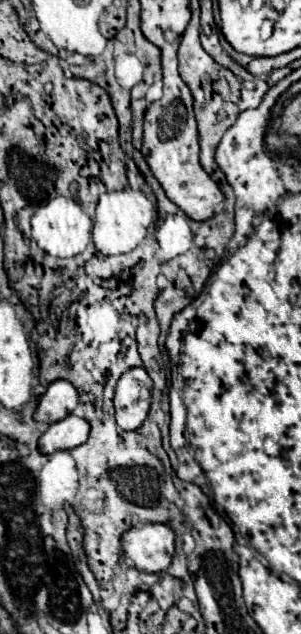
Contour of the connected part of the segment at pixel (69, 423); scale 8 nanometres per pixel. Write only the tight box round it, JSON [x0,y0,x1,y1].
[39,414,89,454]

